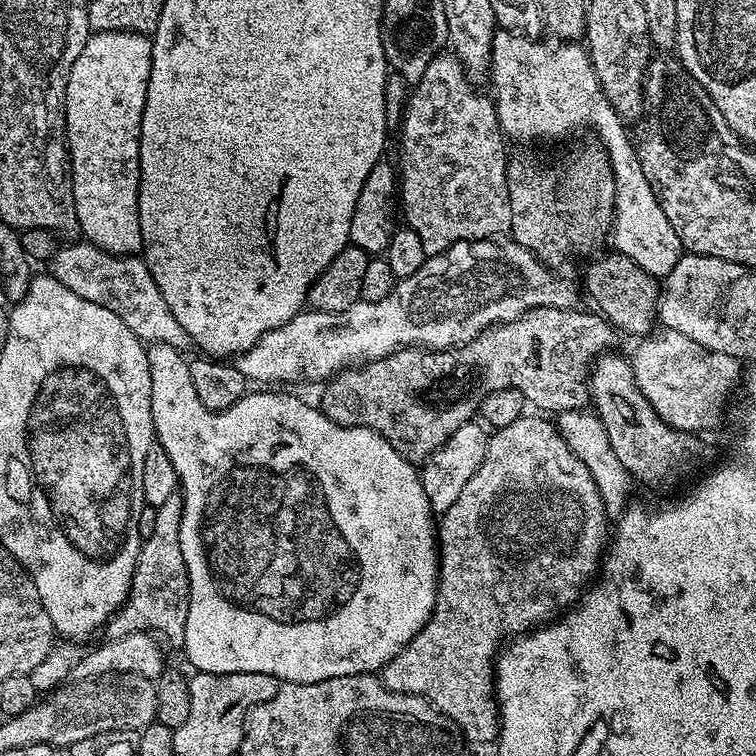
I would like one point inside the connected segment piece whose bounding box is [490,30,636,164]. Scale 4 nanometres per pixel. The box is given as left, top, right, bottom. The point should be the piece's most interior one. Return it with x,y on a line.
543,91

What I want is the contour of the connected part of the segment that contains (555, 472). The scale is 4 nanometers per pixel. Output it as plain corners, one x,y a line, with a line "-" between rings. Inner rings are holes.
523,414
508,426
495,429
489,435
486,458
482,458
482,466
478,466
477,470
480,476
476,476
476,480
470,478
470,482
466,482
466,487
462,489
464,496
458,494
458,499
454,502
456,508
450,506
452,512
446,510
441,515
438,522
436,601
432,607
432,613
428,621
422,626
422,630
418,630
418,634
414,634
414,638
409,644
390,663
384,665
382,669
382,679
386,687
395,692
405,692
406,694
414,694
415,696
426,698
438,711
449,716
457,724
465,741
473,740
476,744
489,743
488,745
491,745
500,735
500,705
496,703
495,679
490,677
493,675
496,658
502,645
509,638
515,638
527,633
529,630
535,630
557,619
565,610
571,609
576,601
580,599
590,581
597,575
602,564
605,549
605,545
600,543
600,532
602,532
602,526
600,526
600,506
605,502
598,502
598,497
602,495
602,490
596,485
592,476
590,478
580,478
580,467
584,464
582,461
574,462
574,458
570,458
570,454
564,452
564,448
562,448
564,439
560,436
554,436
554,429
557,428
555,423
552,423
548,428
548,430
553,430
552,436
546,438
546,440
552,440
552,442
544,444
544,440
540,440
536,436
536,432
540,432
540,428
544,428
545,417
540,414
532,415
536,416
-
538,446
540,448
556,446
556,450
548,448
548,452
542,452
542,450
538,450
-
570,496
572,498
580,496
580,506
530,506
530,504
534,504
536,498
542,498
542,500
556,498
558,500
558,498
570,498

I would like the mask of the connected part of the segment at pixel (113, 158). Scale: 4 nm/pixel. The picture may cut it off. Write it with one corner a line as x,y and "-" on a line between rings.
92,32
89,35
82,54
74,62
65,85
64,98
64,130
68,141
68,158
70,161
70,175
72,178
72,193
74,194
74,206
78,214
80,232
83,239
90,244
97,244
99,248
107,252
113,252
119,256
131,256
139,253
144,246
142,238
142,226
140,225
140,123
142,122
142,110
146,106
146,94
148,93
148,79
152,69
152,41
143,32

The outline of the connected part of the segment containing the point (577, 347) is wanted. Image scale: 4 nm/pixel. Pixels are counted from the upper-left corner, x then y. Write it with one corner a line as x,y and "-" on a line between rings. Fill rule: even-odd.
535,308
517,320
504,325
495,324
472,339
473,349
481,347
476,360
464,356
470,351
469,345
457,344
455,348
400,348
377,360
345,368
323,385
324,393
318,399
318,407
334,422
348,428
369,428
382,434
382,438
386,438
386,442
390,442
398,454
413,462
427,460
431,452
438,450
438,446
442,446
442,442
446,442
454,430
458,430
458,426
469,423
477,415
481,402
494,391
520,388
527,403
544,414
583,409
590,400
590,365
597,356
613,347
618,332
604,316
587,316
580,311
571,308
-
519,328
520,348
515,338
508,333
516,332
-
519,360
520,376
515,376
512,371

